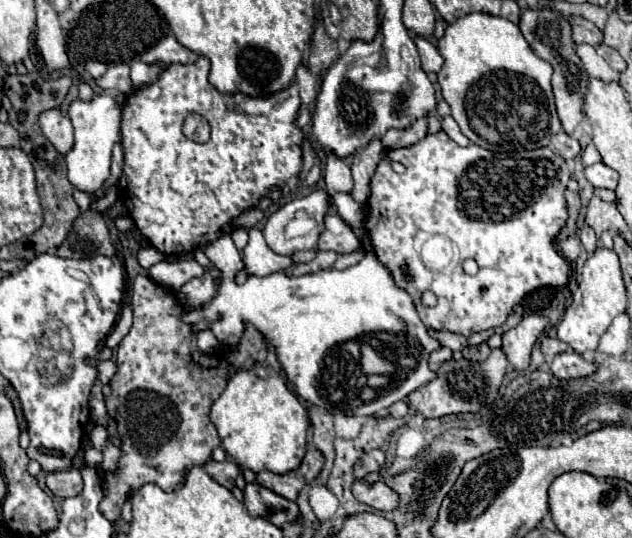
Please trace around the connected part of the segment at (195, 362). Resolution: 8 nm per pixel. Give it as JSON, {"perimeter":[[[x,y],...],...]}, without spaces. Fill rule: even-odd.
{"perimeter":[[[139,275],[133,283],[133,327],[123,337],[117,347],[117,373],[111,379],[111,395],[105,399],[109,415],[117,421],[117,429],[121,435],[121,461],[117,475],[105,475],[105,499],[99,509],[109,519],[115,521],[121,515],[121,505],[127,495],[137,491],[145,483],[155,483],[165,491],[173,491],[179,487],[189,469],[195,465],[205,465],[211,459],[211,451],[221,445],[215,425],[209,421],[209,411],[213,401],[223,393],[227,381],[243,369],[251,369],[255,365],[257,353],[265,347],[261,333],[257,333],[251,325],[239,343],[239,347],[229,355],[205,355],[199,351],[191,325],[181,321],[183,307],[175,301],[175,293],[163,289],[153,279]]]}

